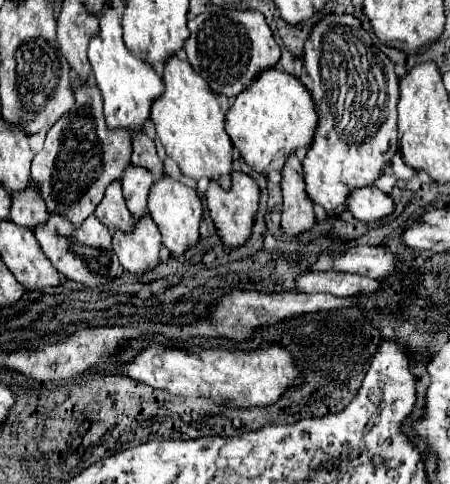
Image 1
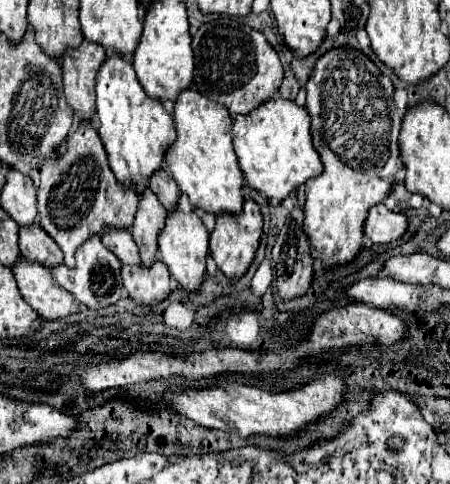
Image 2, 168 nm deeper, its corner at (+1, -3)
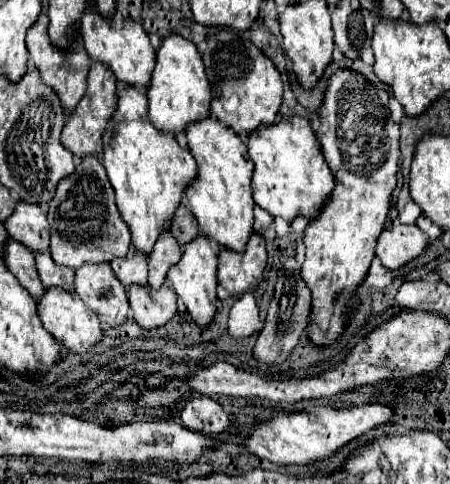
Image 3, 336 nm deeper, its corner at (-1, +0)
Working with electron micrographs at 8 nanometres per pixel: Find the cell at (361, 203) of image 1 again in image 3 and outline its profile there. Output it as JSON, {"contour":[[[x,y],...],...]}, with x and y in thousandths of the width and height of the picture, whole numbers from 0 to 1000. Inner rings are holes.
{"contour":[[[864,463],[838,496],[838,533],[856,554],[878,558],[927,533],[949,500],[949,483],[922,463]]]}

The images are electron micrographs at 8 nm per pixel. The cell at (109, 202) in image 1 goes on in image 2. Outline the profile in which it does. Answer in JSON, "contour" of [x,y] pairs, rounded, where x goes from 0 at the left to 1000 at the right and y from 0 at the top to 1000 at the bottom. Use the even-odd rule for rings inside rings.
{"contour":[[[238,473],[229,494],[233,510],[242,510],[242,519],[251,519],[260,527],[260,535],[278,548],[309,548],[309,519],[304,506],[291,490],[291,481],[282,473]]]}

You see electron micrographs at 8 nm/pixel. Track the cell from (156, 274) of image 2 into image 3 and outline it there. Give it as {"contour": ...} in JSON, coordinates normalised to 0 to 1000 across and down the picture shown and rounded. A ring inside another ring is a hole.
{"contour":[[[296,587],[287,595],[287,628],[291,653],[313,678],[362,674],[393,645],[393,612],[367,587],[353,599],[340,599],[331,587]]]}

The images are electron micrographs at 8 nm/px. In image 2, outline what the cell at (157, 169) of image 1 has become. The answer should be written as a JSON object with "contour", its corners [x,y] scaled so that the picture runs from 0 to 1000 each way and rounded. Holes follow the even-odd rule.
{"contour":[[[349,353],[336,370],[336,395],[349,403],[349,411],[358,415],[358,424],[371,436],[384,436],[398,424],[398,390],[393,378],[367,357],[367,353]]]}

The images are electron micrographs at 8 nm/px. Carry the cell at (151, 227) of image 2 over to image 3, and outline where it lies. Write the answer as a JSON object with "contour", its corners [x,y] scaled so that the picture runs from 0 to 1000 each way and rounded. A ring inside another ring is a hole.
{"contour":[[[362,475],[331,525],[331,587],[340,595],[367,587],[371,554],[398,541],[398,529],[402,529],[402,512],[389,483],[380,475]]]}

